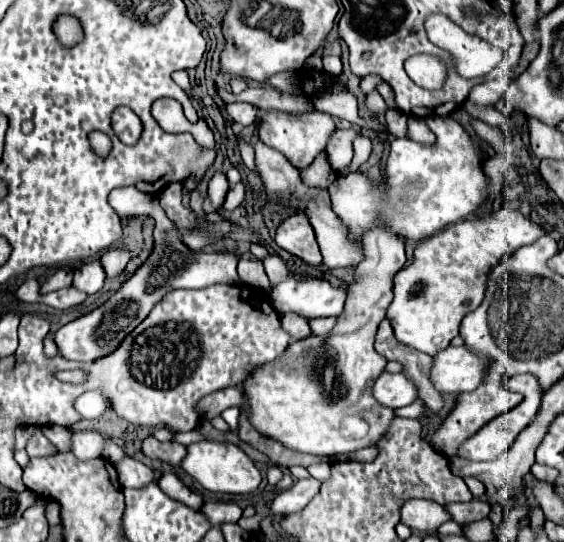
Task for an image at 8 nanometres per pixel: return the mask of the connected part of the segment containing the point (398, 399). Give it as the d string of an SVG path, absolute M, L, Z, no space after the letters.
M384 371L374 383L374 397L390 407L406 407L418 399L418 387L408 379L406 373L388 373Z

